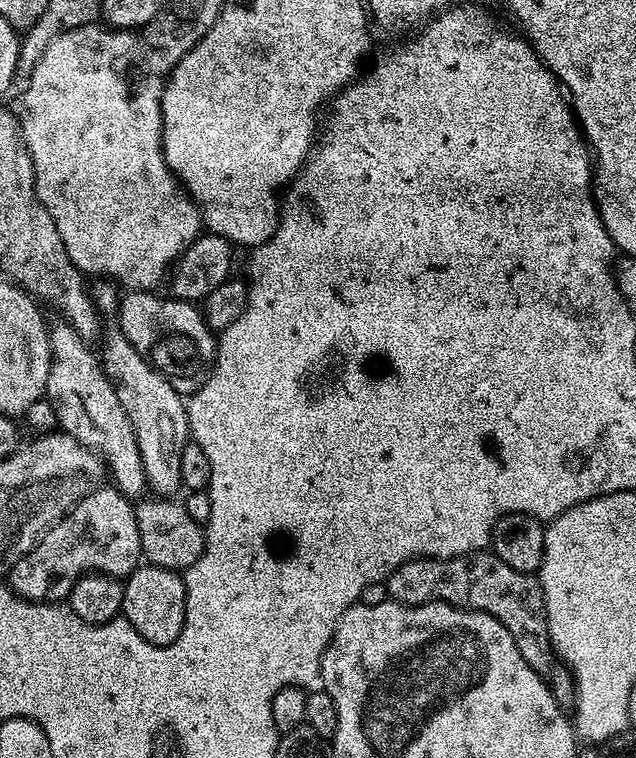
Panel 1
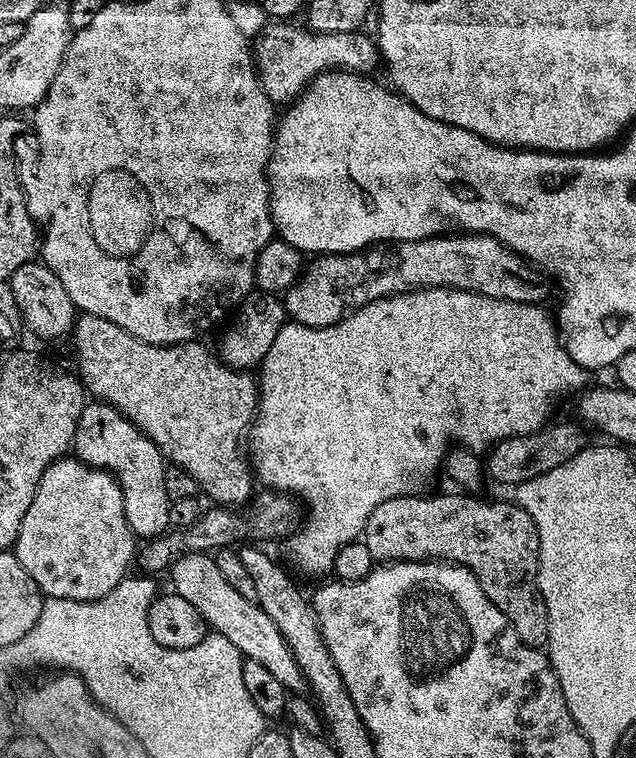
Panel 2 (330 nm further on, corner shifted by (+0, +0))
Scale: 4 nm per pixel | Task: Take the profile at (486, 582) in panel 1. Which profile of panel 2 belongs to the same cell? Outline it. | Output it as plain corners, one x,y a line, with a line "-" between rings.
409,494
407,496
390,498
386,502
379,504
374,510
374,514
370,514
370,518
366,518
366,526
364,527
362,539
366,550
370,550
373,561
430,560
433,562
460,564
464,568
470,569
478,578
478,582
482,586
486,598
490,598
490,602
494,602
494,606
498,606
498,610
502,610
502,614
506,614
510,626
514,626
514,634
518,634
518,638
522,638
522,642
526,642
526,646
543,649
548,643
548,615
546,614
546,602
542,598
540,587
536,585
536,575
540,569
540,543
538,542
538,526
534,526
534,518
530,518
530,514
526,514
526,510
522,510
514,502
508,501
507,504
504,500
479,500
481,497
476,494
456,494
460,496
420,495
424,494

